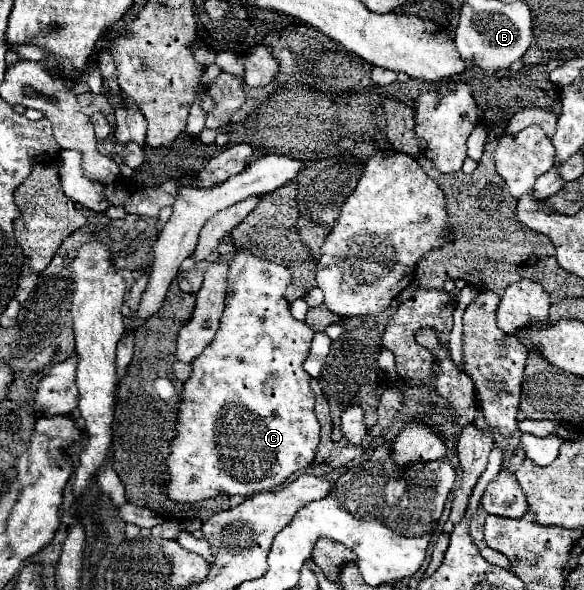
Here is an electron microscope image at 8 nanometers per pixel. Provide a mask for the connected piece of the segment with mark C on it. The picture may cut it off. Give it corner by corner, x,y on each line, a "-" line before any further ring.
236,248
234,258
230,262
230,296
226,298
226,308
222,314
222,324
218,330
218,336
214,338
214,342
192,362
194,372
190,376
188,382
184,382
184,396
180,402
180,414
178,414
178,436
172,440
172,454
168,458
168,468
172,474
172,488
168,488
168,496
180,502
200,502
200,500
208,500
220,494
228,494
228,496
254,496
258,492
264,490
272,490
276,486
280,486
290,474
298,472
298,470
306,470
312,460
314,454
318,450
318,438
320,438
320,424
314,416
314,392
310,388
310,376
306,374
306,370
302,368
304,360
306,360
306,352
310,350
310,336
314,336
312,328
306,322
298,322
292,318
290,314
290,304
284,298
284,292
290,284
290,270
286,266
278,266
274,262
266,262
256,258
252,252

